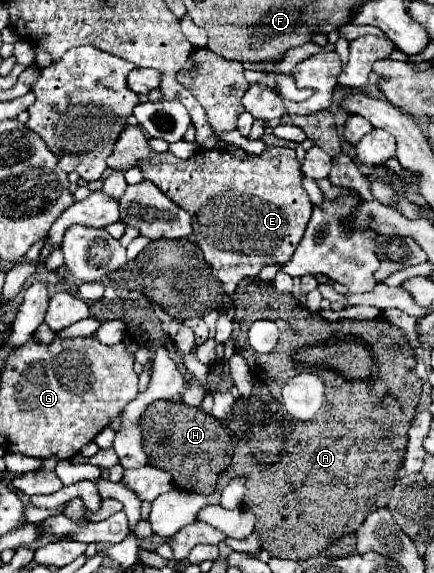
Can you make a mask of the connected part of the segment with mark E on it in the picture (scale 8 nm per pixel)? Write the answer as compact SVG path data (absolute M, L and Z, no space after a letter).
M129 125L117 139L115 151L109 157L107 165L117 171L127 171L129 167L137 165L143 173L143 179L153 181L175 205L191 215L195 241L221 283L239 283L247 277L253 279L265 265L283 265L285 261L289 261L305 233L313 211L309 195L301 187L301 169L293 149L267 147L261 155L249 155L247 159L237 159L227 149L201 149L191 159L183 161L171 153L155 153L149 147L148 138L143 131Z

